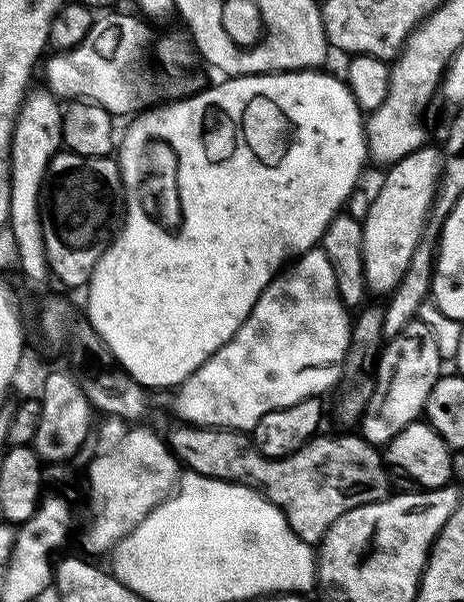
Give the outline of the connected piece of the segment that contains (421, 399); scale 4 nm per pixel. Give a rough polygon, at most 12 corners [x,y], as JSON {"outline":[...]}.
{"outline":[[418,319],[392,336],[373,372],[361,436],[385,447],[424,416],[441,376]]}

